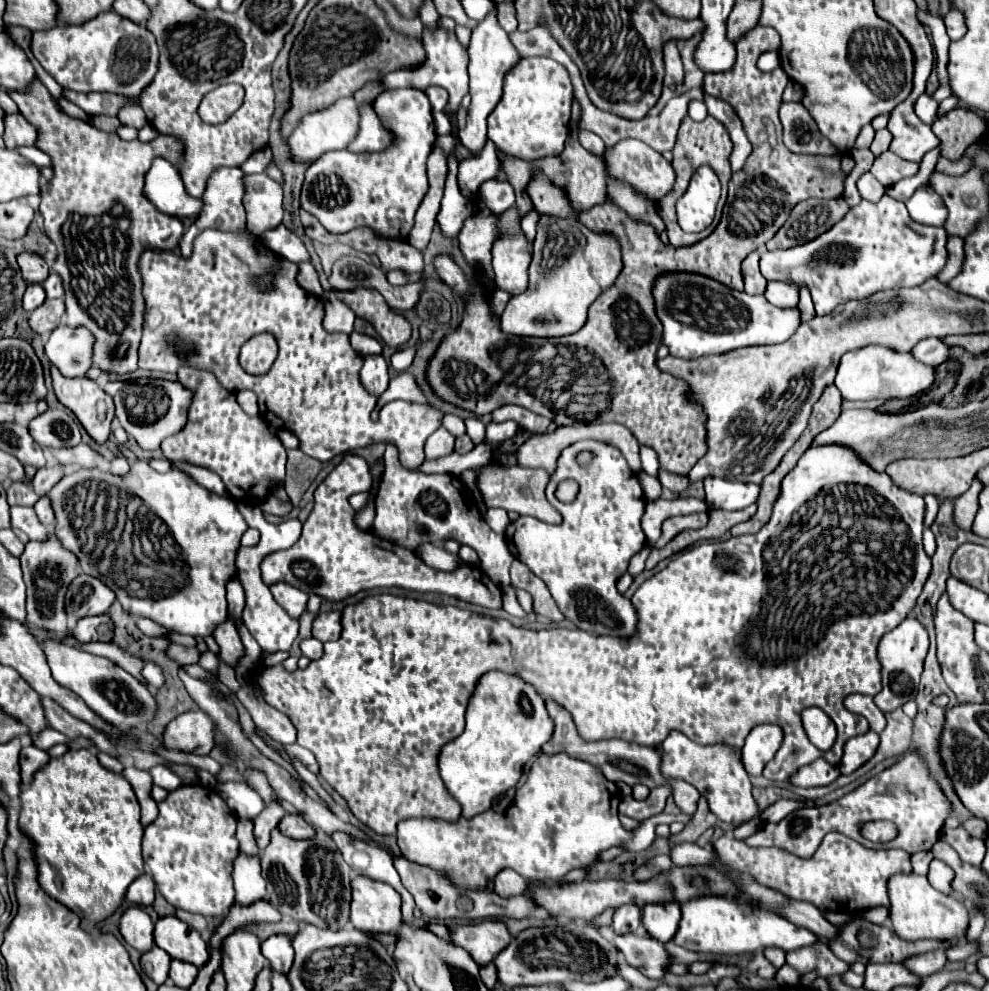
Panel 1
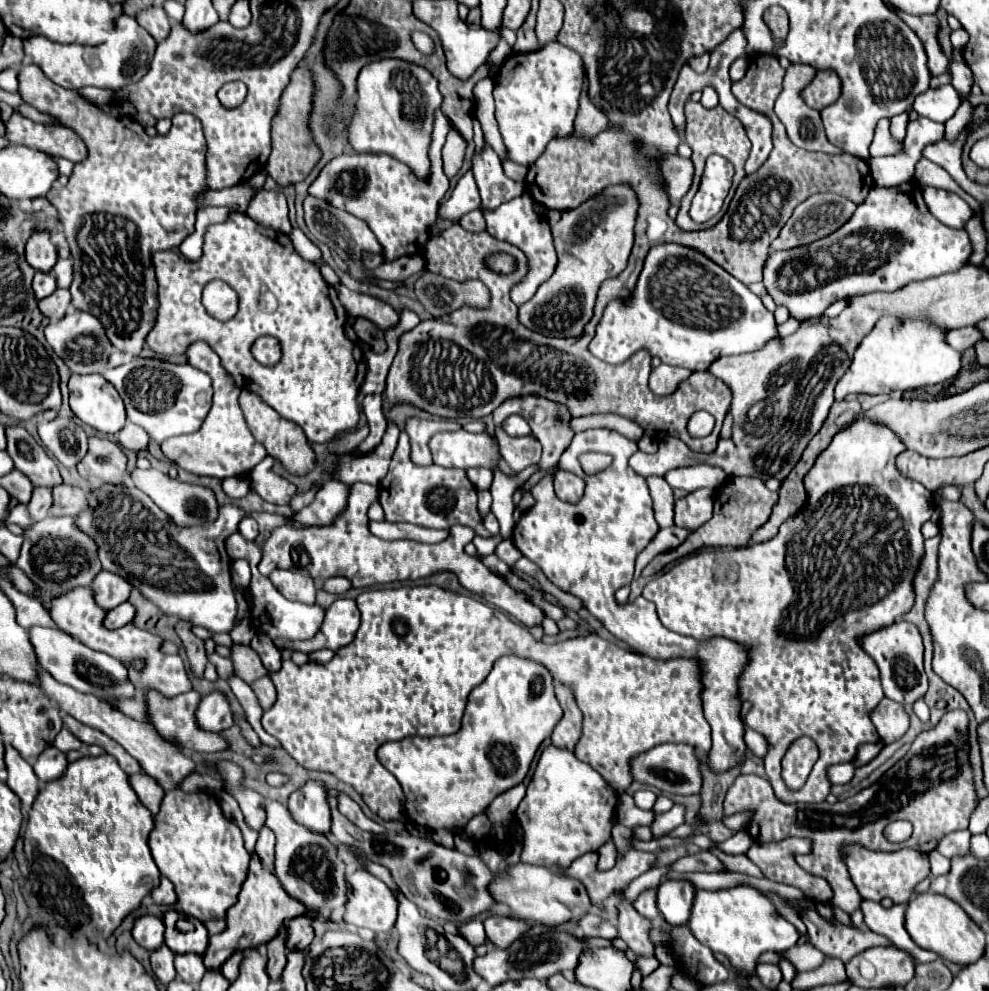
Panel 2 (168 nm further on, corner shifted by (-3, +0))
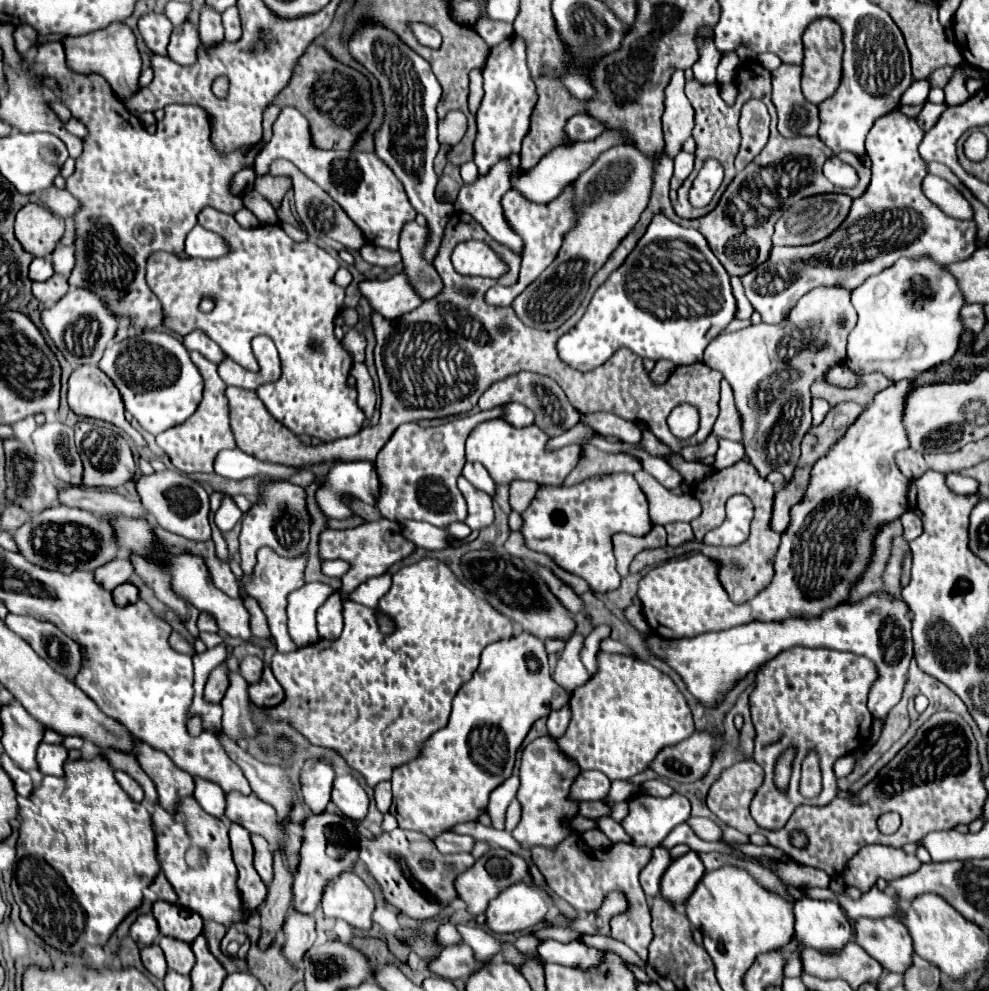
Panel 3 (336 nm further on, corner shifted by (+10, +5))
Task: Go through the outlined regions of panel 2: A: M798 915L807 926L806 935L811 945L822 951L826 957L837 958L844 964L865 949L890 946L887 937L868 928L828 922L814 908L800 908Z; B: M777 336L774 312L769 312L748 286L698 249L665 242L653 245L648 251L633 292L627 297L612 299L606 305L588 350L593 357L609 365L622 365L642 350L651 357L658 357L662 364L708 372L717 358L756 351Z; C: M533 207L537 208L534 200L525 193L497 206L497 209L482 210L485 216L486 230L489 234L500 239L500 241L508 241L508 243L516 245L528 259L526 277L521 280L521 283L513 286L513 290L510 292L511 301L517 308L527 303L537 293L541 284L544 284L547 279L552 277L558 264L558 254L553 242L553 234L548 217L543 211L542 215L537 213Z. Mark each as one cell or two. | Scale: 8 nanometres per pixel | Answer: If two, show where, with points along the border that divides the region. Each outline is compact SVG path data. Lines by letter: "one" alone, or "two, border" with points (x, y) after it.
A: one
B: one
C: one

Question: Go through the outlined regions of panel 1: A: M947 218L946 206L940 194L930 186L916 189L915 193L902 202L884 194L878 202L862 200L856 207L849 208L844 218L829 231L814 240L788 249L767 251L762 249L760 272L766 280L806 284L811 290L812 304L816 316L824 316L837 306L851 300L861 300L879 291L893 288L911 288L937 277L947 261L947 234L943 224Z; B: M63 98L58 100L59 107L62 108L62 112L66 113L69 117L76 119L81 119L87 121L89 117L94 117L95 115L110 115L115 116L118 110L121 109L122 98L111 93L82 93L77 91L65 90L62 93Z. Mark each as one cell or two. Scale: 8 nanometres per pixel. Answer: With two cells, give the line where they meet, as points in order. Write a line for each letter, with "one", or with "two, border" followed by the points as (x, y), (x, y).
A: two, border (904, 202), (903, 204), (908, 214), (915, 221), (921, 224), (942, 227)
B: two, border (62, 98), (70, 100), (89, 116)

